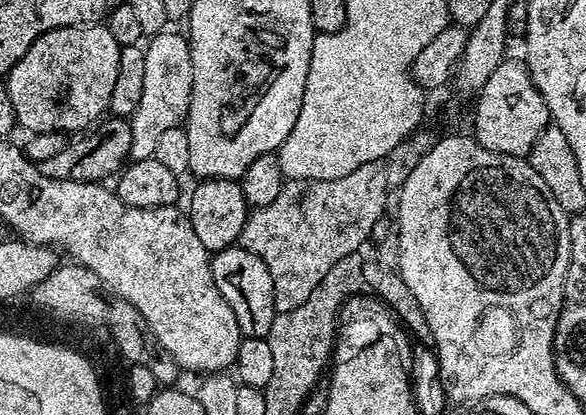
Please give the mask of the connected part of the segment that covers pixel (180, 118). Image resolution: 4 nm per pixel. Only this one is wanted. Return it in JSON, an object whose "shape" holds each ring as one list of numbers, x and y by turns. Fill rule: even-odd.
{"shape":[[164,30,150,37,145,48,145,83,141,86,141,102,129,118,131,125,131,160,150,160,165,130,180,127,186,121,193,94,193,58,188,37,182,31]]}

